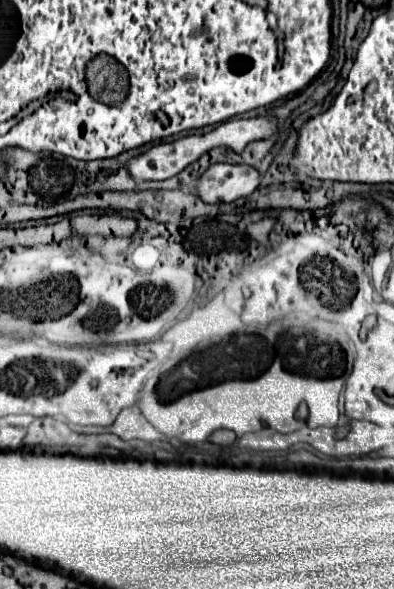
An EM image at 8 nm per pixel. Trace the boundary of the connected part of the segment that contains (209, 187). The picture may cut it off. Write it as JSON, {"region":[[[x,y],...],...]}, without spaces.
{"region":[[[212,164],[198,180],[198,196],[208,204],[248,198],[260,184],[260,174],[246,164]]]}

